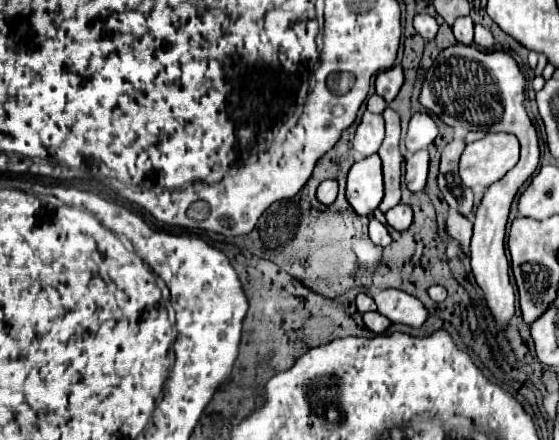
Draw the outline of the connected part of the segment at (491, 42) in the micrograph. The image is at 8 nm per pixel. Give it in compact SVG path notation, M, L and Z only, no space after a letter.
M475 25L475 45L479 45L485 51L493 51L495 47L495 39L491 35L491 31L483 25Z

